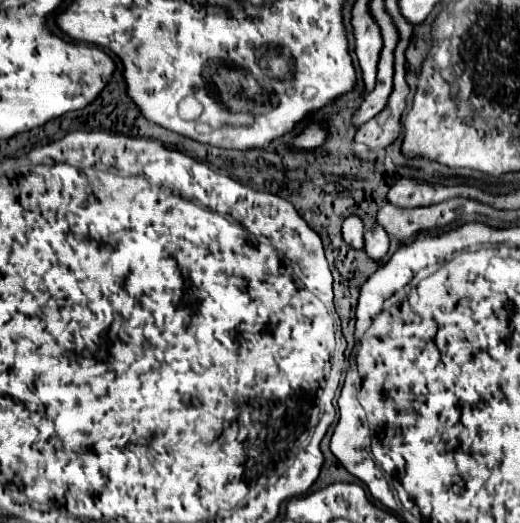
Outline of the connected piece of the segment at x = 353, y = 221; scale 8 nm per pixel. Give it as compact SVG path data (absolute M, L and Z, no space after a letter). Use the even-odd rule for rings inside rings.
M349 215L343 221L343 239L353 249L363 249L363 221L357 215Z

